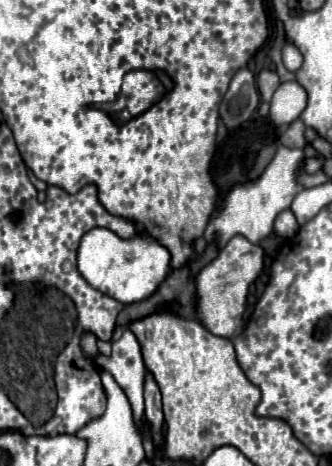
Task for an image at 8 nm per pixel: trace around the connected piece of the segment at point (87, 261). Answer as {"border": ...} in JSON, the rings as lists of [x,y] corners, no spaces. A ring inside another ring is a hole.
{"border":[[[94,227],[88,233],[84,233],[78,247],[80,275],[92,287],[120,303],[138,303],[152,297],[170,273],[170,259],[170,251],[164,245],[160,245],[156,237],[148,235],[142,229],[134,237],[122,239],[106,227]]]}

